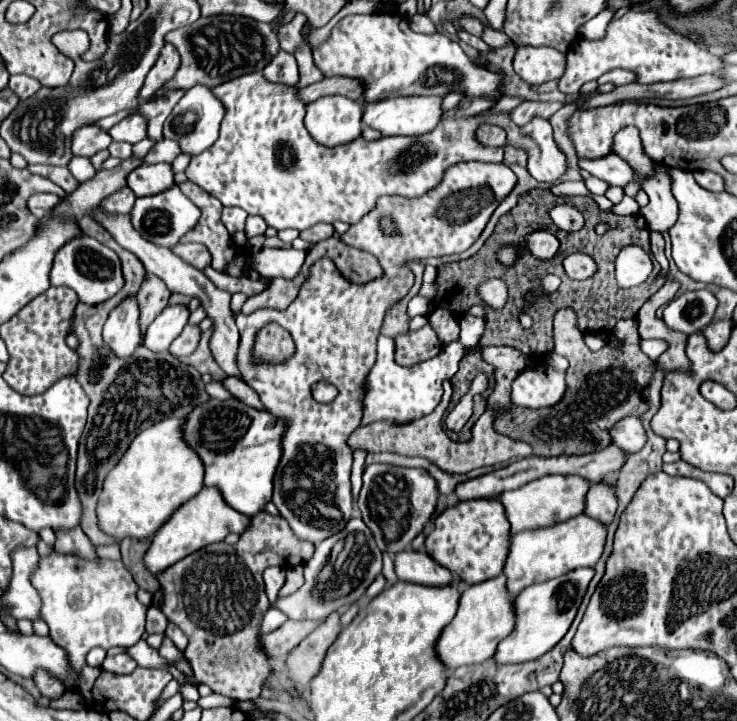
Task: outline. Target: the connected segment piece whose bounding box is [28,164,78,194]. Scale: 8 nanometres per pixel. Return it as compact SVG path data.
M30 164L28 170L30 170L32 174L40 174L40 176L44 176L44 178L50 178L50 180L56 182L60 188L64 188L66 194L72 192L72 190L78 186L78 180L70 174L68 168L60 168L60 166L38 166L38 164L34 166L34 164Z

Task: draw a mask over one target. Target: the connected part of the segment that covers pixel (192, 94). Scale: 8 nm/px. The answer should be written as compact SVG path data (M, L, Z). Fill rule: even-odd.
M196 84L190 90L186 90L186 94L180 98L180 102L174 106L172 114L164 122L164 138L176 140L184 154L196 156L218 140L222 120L224 120L224 104L220 104L220 100L212 94L208 86Z

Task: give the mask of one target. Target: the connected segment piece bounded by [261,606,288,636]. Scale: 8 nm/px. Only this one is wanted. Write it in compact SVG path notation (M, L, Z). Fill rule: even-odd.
M270 608L270 610L267 610L265 613L263 619L262 619L262 636L266 634L266 632L272 632L272 630L276 630L276 628L280 628L284 622L286 622L288 618L278 610L278 608Z

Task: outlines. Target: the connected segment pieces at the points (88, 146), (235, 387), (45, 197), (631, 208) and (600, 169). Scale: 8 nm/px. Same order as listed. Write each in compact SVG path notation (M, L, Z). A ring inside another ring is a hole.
M88 126L88 128L80 128L74 132L72 138L72 152L76 156L92 156L98 150L104 150L112 144L112 138L108 136L106 130L98 128L98 126Z
M228 376L226 380L224 380L224 386L234 394L234 398L238 398L240 402L244 402L244 404L248 404L248 406L252 406L252 408L264 408L262 406L262 402L260 402L260 398L256 396L256 392L246 384L246 382L242 382L242 380L238 380L238 378L234 378L234 376Z
M34 194L28 202L30 212L38 218L46 218L56 206L60 206L60 198L56 194Z
M626 196L620 204L616 204L614 206L614 214L638 214L638 210L640 210L640 206L638 206L638 202L634 200L634 198L630 198L630 196Z
M608 154L604 158L596 158L596 160L580 158L578 166L596 178L602 178L610 186L626 186L628 180L636 178L634 170L628 164L624 164L624 160L618 160L616 154Z

